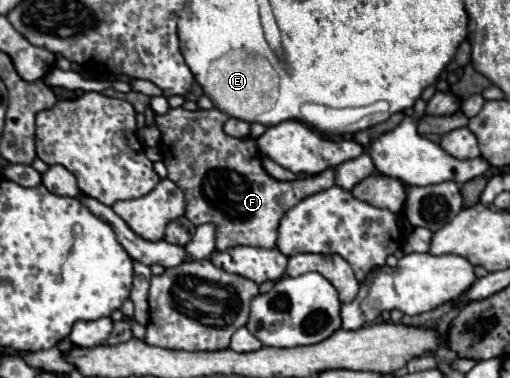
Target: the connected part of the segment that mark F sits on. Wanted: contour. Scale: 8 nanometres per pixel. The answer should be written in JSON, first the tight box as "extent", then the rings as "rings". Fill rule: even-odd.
{"extent":[156,108,334,250],"rings":[[[170,108],[166,114],[156,116],[156,126],[162,134],[158,148],[168,168],[168,178],[184,192],[184,216],[194,226],[216,226],[216,250],[232,246],[274,248],[280,218],[300,200],[334,186],[334,172],[324,170],[318,176],[294,182],[274,180],[262,166],[256,140],[226,136],[222,130],[226,120],[228,116],[216,108],[194,112]],[[188,158],[194,158],[194,166],[188,166]]]}

